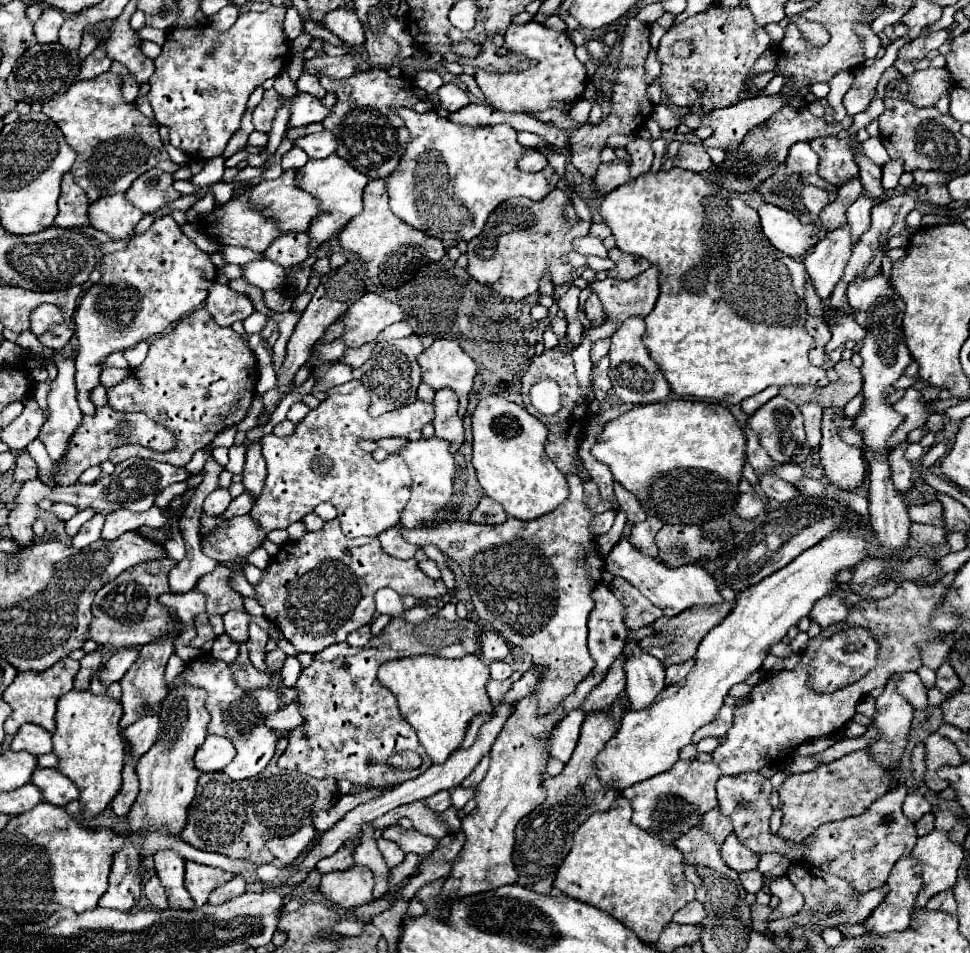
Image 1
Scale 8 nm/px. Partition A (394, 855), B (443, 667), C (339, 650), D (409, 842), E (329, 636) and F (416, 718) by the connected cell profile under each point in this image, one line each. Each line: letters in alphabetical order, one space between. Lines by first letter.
A
B F
C
D
E

